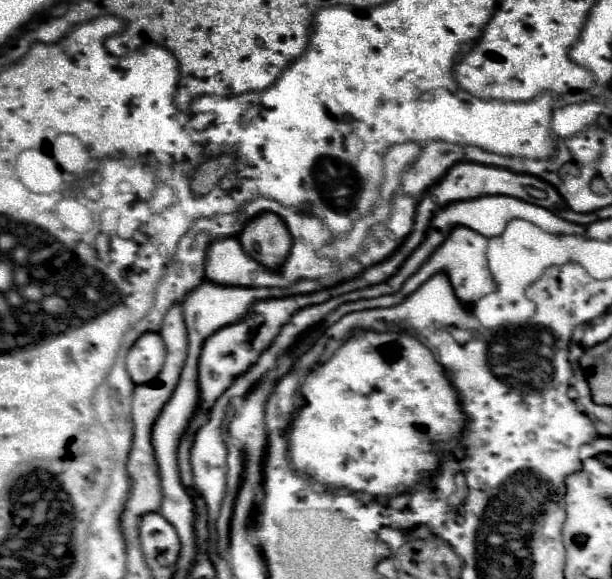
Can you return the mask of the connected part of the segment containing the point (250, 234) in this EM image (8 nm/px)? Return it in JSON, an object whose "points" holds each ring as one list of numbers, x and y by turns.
{"points":[[261,214,247,222,239,234,243,250,269,270,279,270,289,256,291,236,283,220,275,214]]}

